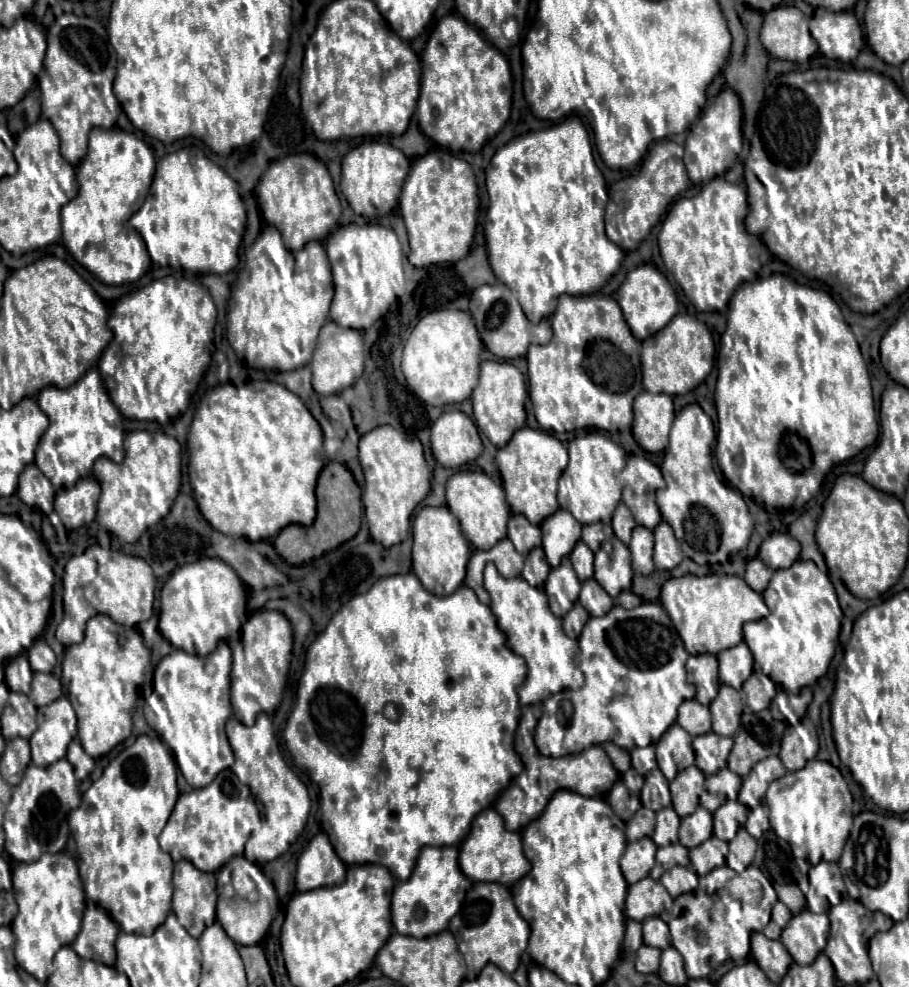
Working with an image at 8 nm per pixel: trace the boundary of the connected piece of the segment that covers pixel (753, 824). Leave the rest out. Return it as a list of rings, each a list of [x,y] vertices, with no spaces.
[[[757,807],[749,813],[747,817],[747,823],[745,823],[745,829],[755,837],[759,839],[767,829],[769,829],[769,813],[765,811],[765,807]]]

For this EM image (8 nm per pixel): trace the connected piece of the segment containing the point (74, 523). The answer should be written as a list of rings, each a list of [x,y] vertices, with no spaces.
[[[95,477],[81,479],[73,489],[63,489],[55,497],[55,511],[63,525],[73,531],[95,519],[99,501],[99,483]]]

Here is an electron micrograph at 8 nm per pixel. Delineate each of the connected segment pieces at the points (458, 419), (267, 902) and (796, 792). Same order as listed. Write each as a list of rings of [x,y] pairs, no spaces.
[[[447,411],[431,427],[431,447],[443,467],[461,467],[481,455],[483,443],[471,417],[461,411]]]
[[[243,855],[236,856],[217,871],[217,893],[219,893],[217,921],[227,931],[227,935],[237,945],[259,944],[267,934],[274,914],[279,909],[278,897],[272,881],[258,865],[249,863]]]
[[[811,759],[803,769],[775,779],[767,789],[773,831],[791,845],[795,858],[807,859],[813,865],[819,861],[839,861],[853,826],[853,801],[839,769],[819,759]]]

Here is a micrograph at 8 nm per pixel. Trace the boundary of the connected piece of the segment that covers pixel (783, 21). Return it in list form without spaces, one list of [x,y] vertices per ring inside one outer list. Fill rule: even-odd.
[[[775,7],[765,13],[761,43],[771,57],[793,63],[805,63],[817,53],[817,43],[811,39],[807,17],[797,7]]]

